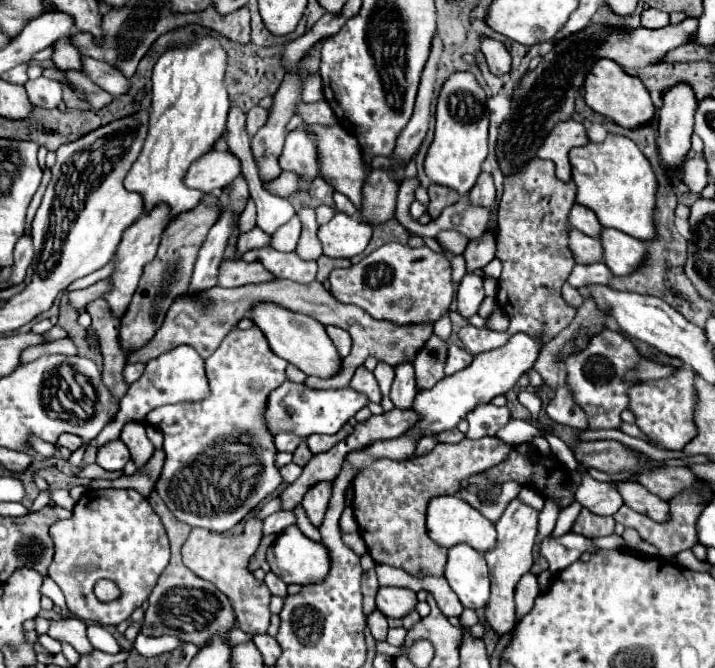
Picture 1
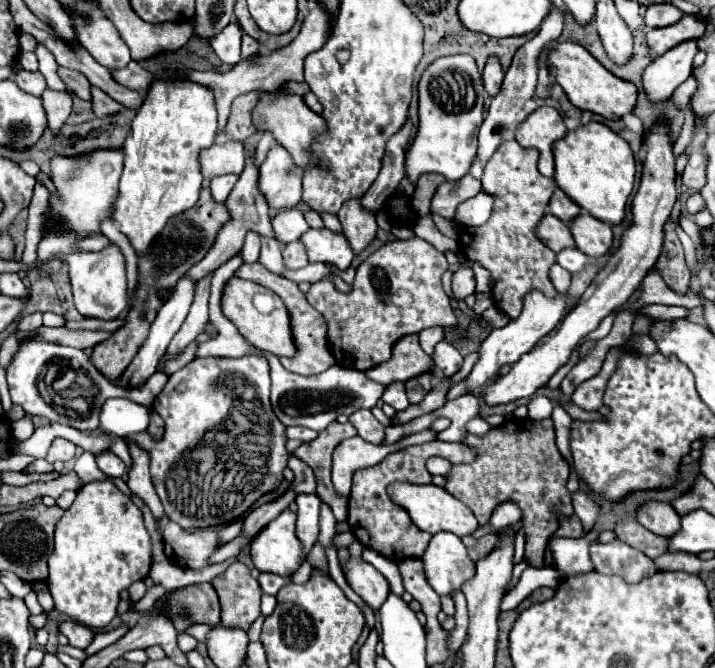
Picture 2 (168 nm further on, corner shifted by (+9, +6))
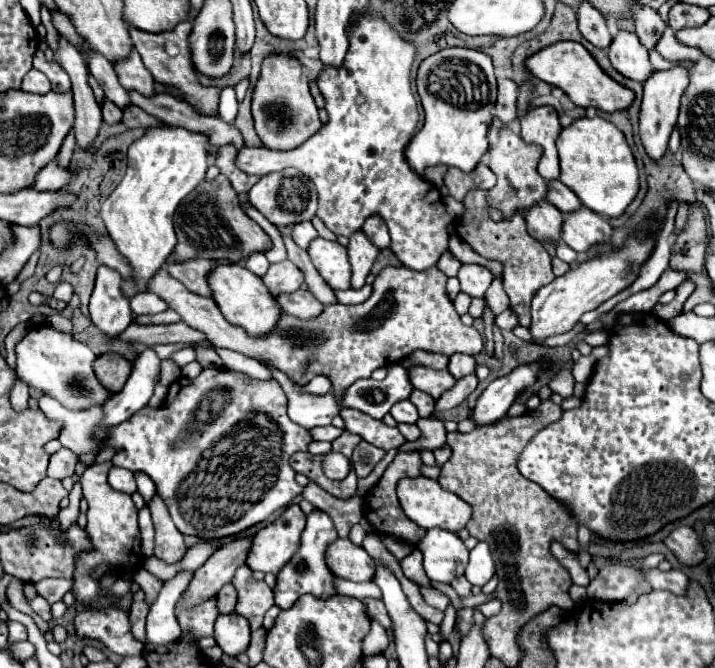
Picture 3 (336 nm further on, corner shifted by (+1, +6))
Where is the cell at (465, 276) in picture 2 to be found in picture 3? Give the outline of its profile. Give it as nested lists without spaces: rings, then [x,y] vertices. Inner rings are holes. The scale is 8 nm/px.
[[[462,265],[458,279],[460,279],[460,287],[464,293],[468,293],[470,297],[484,297],[494,277],[482,265]]]

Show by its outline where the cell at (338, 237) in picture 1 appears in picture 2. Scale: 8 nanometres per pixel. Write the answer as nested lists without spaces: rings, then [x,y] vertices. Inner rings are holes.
[[[308,229],[302,235],[302,243],[306,245],[308,251],[308,259],[320,261],[320,263],[334,263],[340,269],[346,269],[352,259],[354,253],[350,249],[350,243],[346,241],[344,233],[334,233],[330,229]]]

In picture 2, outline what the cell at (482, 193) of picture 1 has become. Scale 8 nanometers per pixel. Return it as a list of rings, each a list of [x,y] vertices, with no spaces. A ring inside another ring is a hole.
[[[552,11],[540,25],[540,31],[536,33],[536,37],[532,37],[526,45],[522,45],[514,59],[510,69],[504,75],[504,83],[500,87],[500,93],[492,99],[488,115],[480,127],[480,135],[478,135],[478,159],[482,165],[488,163],[488,159],[492,157],[492,153],[498,149],[502,143],[515,138],[515,129],[532,113],[538,106],[535,102],[534,87],[536,87],[536,75],[538,75],[538,57],[542,53],[542,49],[550,43],[554,43],[564,27],[564,11]]]

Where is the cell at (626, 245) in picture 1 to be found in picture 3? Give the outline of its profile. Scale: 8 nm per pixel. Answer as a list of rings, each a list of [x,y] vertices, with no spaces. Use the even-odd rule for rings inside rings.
[[[584,205],[564,215],[562,241],[578,253],[588,251],[596,243],[608,241],[610,235],[612,235],[610,223]]]

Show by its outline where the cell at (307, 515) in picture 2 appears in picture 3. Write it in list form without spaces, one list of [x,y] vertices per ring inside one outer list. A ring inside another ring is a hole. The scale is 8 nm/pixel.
[[[316,509],[314,513],[308,515],[308,521],[306,521],[306,529],[302,531],[302,539],[300,539],[300,547],[298,547],[298,553],[294,553],[294,557],[280,569],[280,573],[276,575],[276,585],[274,585],[274,599],[276,599],[276,605],[280,609],[290,609],[302,595],[310,593],[318,599],[328,599],[332,595],[338,595],[336,591],[336,583],[334,583],[334,575],[332,571],[328,569],[326,561],[324,561],[324,553],[326,553],[326,547],[336,541],[338,535],[336,535],[336,529],[334,529],[334,523],[330,521],[330,517]]]

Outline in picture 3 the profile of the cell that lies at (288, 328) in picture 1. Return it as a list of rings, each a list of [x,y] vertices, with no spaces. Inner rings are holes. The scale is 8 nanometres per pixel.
[[[216,263],[208,275],[208,285],[212,289],[212,299],[226,317],[226,321],[244,327],[248,335],[260,337],[270,329],[274,329],[274,325],[278,323],[280,319],[278,303],[274,301],[274,297],[270,297],[270,291],[262,283],[262,279],[254,277],[254,273],[250,273],[246,267],[234,263]]]

